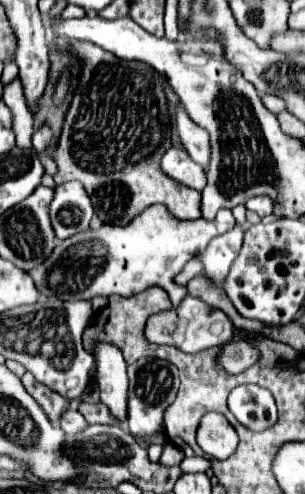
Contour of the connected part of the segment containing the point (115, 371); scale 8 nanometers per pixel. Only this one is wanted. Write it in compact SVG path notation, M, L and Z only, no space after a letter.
M96 346L96 384L100 390L100 402L108 406L110 414L122 424L128 418L128 374L126 362L116 346Z

